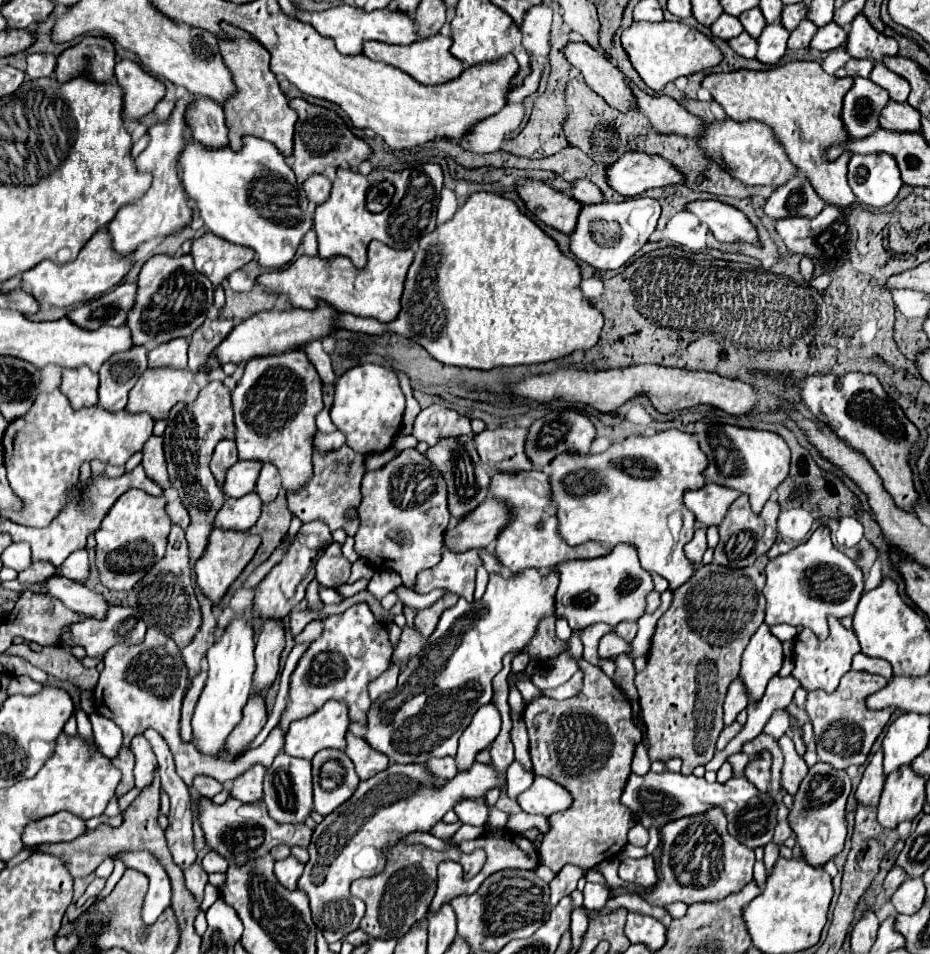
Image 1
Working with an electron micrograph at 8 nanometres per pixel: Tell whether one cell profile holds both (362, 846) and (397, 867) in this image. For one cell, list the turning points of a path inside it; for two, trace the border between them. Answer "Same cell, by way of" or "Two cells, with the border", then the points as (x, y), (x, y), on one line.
Two cells, with the border (365, 912), (366, 903), (362, 899), (351, 895), (350, 888), (353, 881), (358, 878), (375, 876), (383, 872), (387, 863), (387, 853), (401, 841)

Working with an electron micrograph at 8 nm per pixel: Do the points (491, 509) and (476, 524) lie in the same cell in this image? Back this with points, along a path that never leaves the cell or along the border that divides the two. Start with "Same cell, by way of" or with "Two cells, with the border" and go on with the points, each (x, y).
Same cell, by way of (482, 518)

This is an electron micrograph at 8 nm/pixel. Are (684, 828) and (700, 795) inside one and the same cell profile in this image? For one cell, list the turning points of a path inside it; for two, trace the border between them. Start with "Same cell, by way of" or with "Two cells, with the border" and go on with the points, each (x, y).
Two cells, with the border (659, 829), (674, 820), (702, 815), (718, 807), (726, 815), (727, 831), (738, 842), (754, 850)

